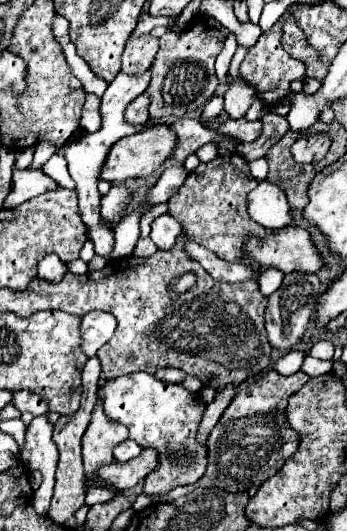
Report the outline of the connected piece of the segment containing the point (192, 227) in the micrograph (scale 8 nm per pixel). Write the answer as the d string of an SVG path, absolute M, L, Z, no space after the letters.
M233 153L227 157L215 157L213 161L201 163L193 173L189 173L183 187L169 199L169 215L183 225L187 239L193 239L225 261L245 263L259 273L261 265L247 257L243 249L243 241L247 237L265 239L265 229L247 213L247 195L255 189L255 185L257 181L251 177L249 165L241 155Z

